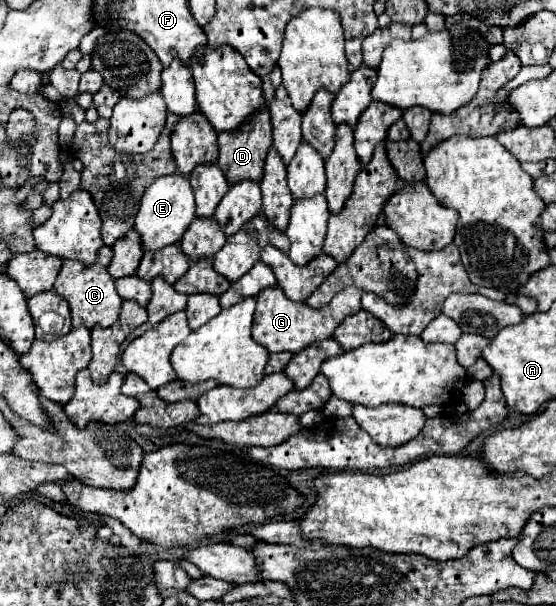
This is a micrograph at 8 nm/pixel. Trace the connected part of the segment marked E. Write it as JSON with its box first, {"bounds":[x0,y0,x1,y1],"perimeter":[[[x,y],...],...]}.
{"bounds":[135,174,195,250],"perimeter":[[[173,174],[157,178],[141,198],[141,206],[135,218],[135,232],[141,236],[143,250],[161,250],[169,244],[179,244],[187,228],[195,218],[195,198],[187,176]]]}

